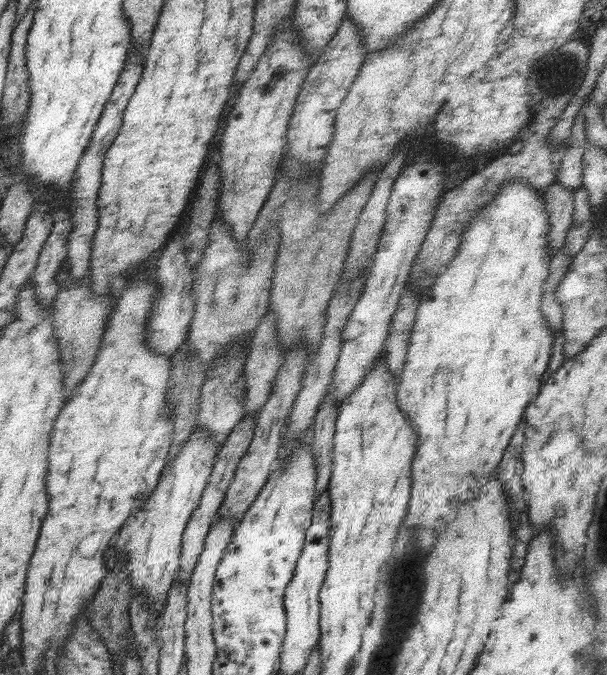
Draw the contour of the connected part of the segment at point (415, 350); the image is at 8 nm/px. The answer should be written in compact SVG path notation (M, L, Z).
M513 178L504 183L495 194L493 201L490 201L483 209L472 218L472 224L466 228L460 239L458 254L447 264L446 270L436 277L434 286L419 298L417 315L412 325L411 337L405 356L405 363L402 372L398 376L398 394L400 398L400 408L404 414L412 414L416 418L416 426L420 426L420 458L416 458L416 494L412 494L412 510L404 522L414 524L440 524L442 510L448 508L450 498L456 502L470 500L480 484L490 480L490 474L498 468L502 454L520 424L526 406L530 404L532 398L538 396L540 390L540 376L546 372L552 354L555 335L549 327L549 322L541 311L543 297L543 285L550 272L551 250L549 249L549 212L546 206L546 199L530 184L521 178Z

